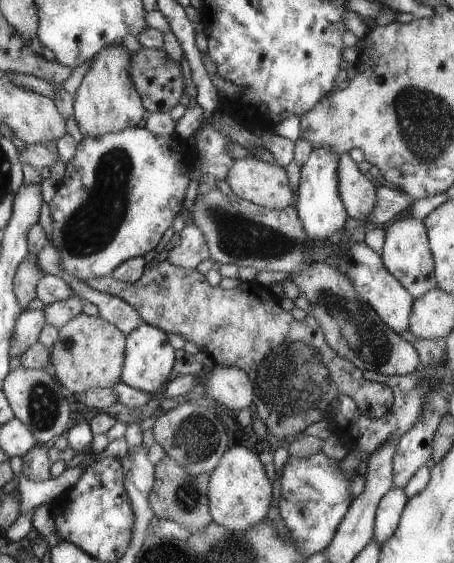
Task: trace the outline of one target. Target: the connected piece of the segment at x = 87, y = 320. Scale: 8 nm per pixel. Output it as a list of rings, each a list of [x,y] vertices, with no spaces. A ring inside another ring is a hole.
[[[79,314],[60,329],[52,350],[58,382],[74,395],[93,388],[112,388],[122,379],[126,363],[126,333],[103,316]]]

